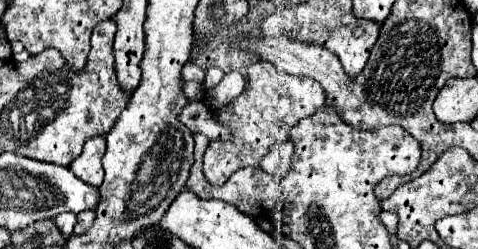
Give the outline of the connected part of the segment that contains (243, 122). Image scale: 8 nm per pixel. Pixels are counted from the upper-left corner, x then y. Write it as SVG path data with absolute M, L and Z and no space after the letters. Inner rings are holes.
M266 60L250 64L248 66L248 90L246 90L246 94L236 98L226 108L214 112L214 116L220 122L226 122L226 124L234 126L234 138L228 144L212 142L208 146L208 150L204 152L204 176L206 176L206 180L214 186L222 186L232 176L232 172L236 172L244 166L258 166L262 156L268 154L272 144L288 140L288 132L292 130L292 126L296 126L298 120L302 120L304 116L312 116L318 108L324 108L324 104L326 104L324 102L324 90L316 80L288 76L286 72L280 72L280 68L276 68L272 62L266 62Z

